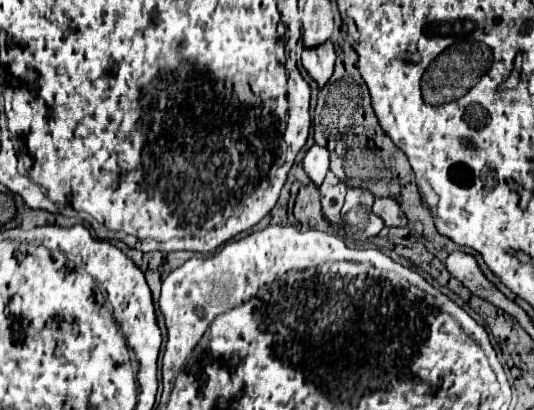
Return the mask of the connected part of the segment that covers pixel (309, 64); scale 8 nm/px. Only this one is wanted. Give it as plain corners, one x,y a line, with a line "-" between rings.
327,41
325,45
321,45
321,49
313,49
313,53
303,53
301,63
303,63
305,71
311,75
311,79
317,81
319,89
323,89
323,85
329,81
329,77
333,73
333,65
335,65
333,43

